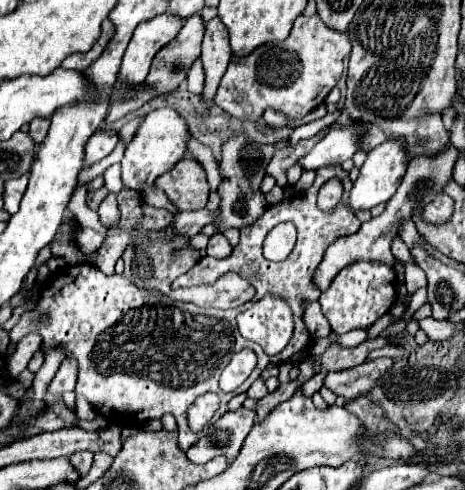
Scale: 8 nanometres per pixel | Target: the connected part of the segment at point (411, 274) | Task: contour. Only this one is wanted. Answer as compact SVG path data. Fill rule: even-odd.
M398 260L396 263L401 263L405 266L405 279L408 295L412 296L419 288L427 286L426 274L416 264Z

